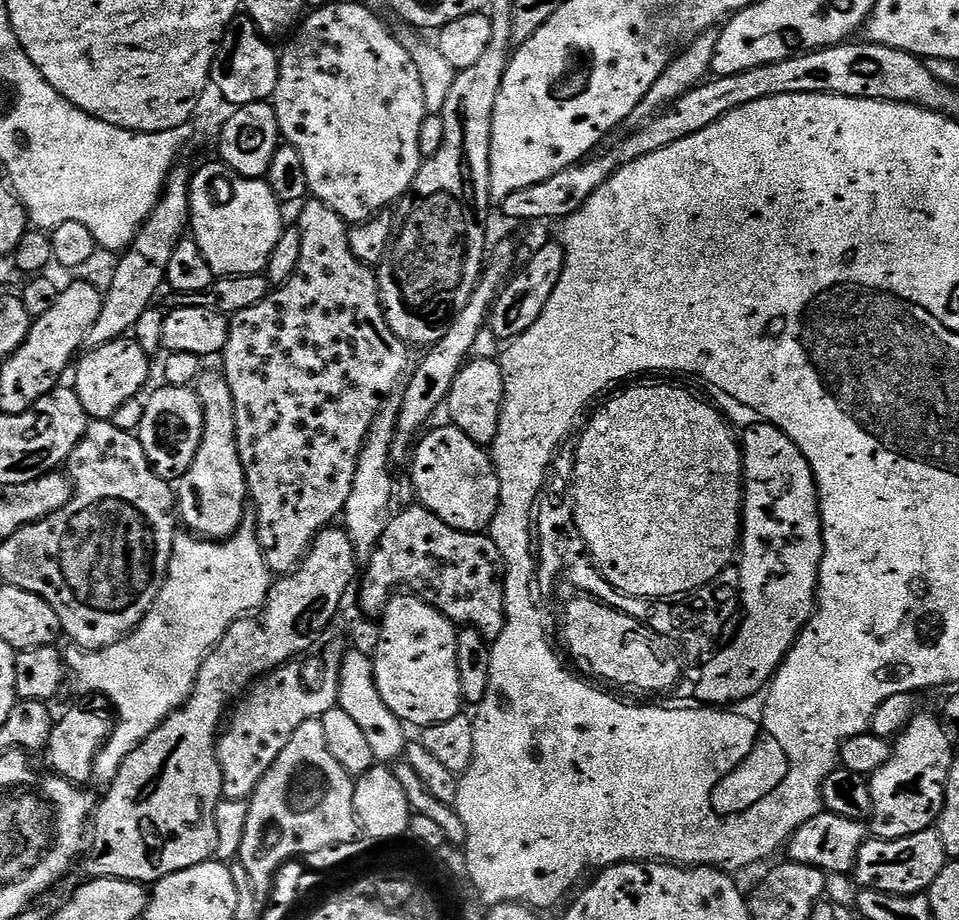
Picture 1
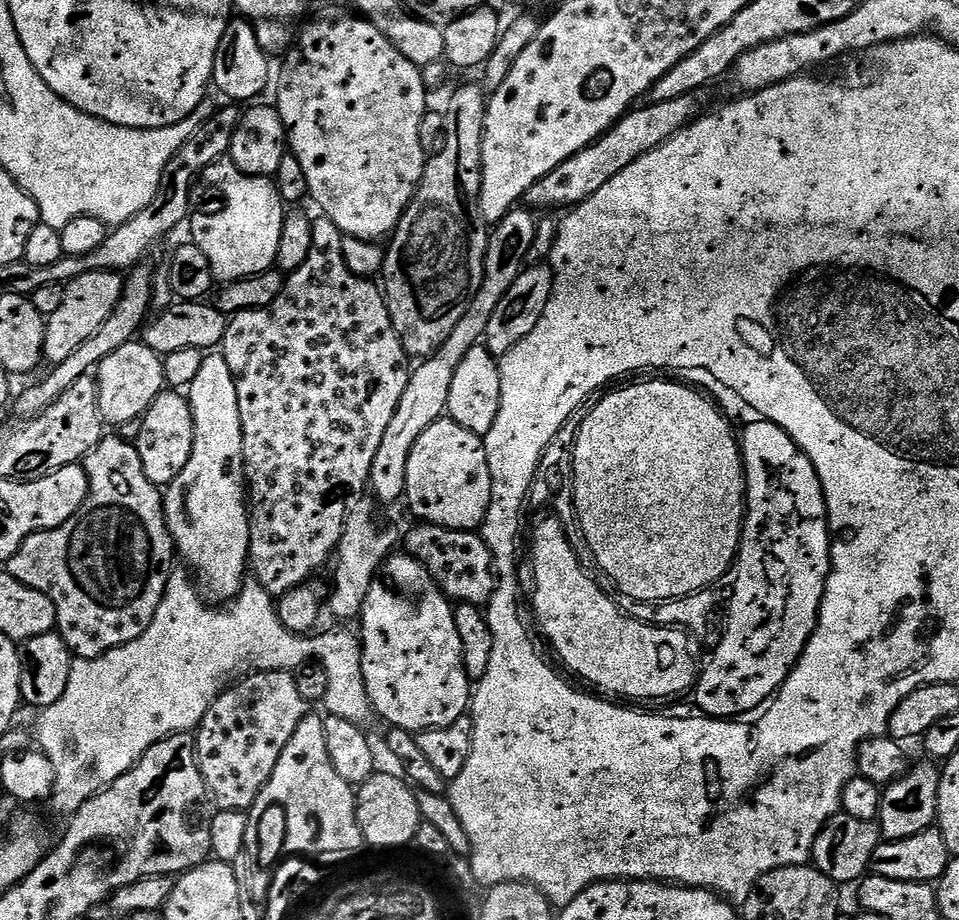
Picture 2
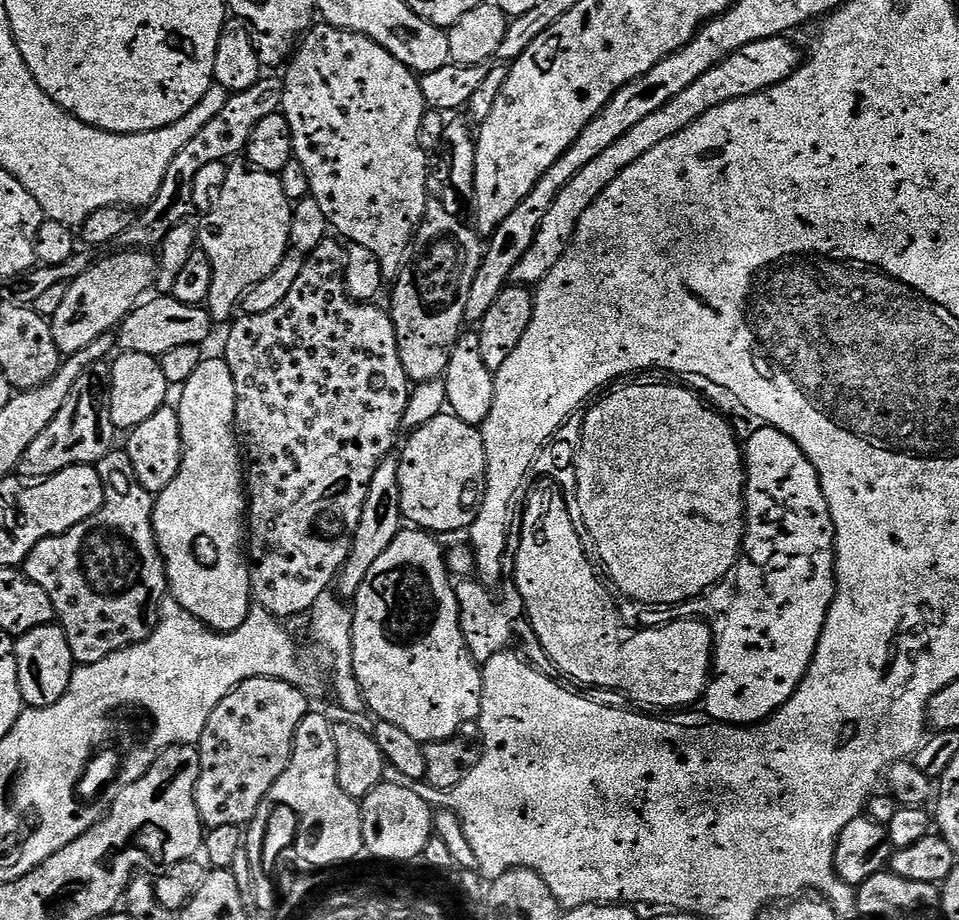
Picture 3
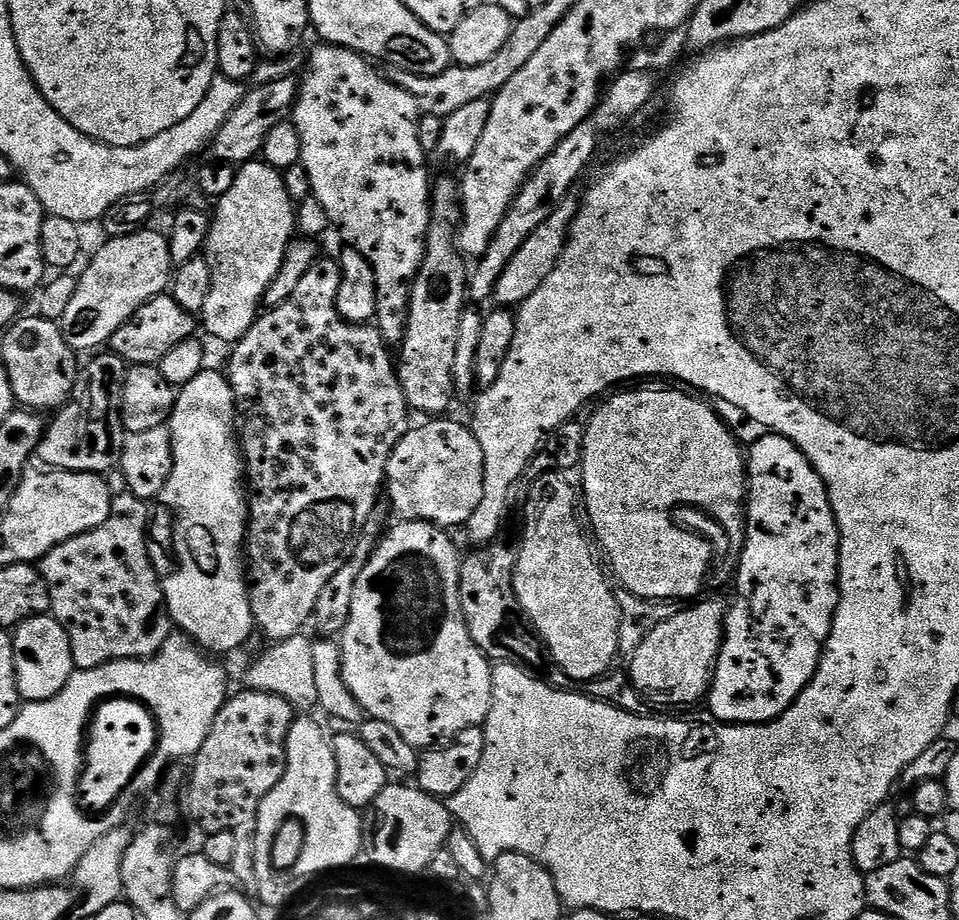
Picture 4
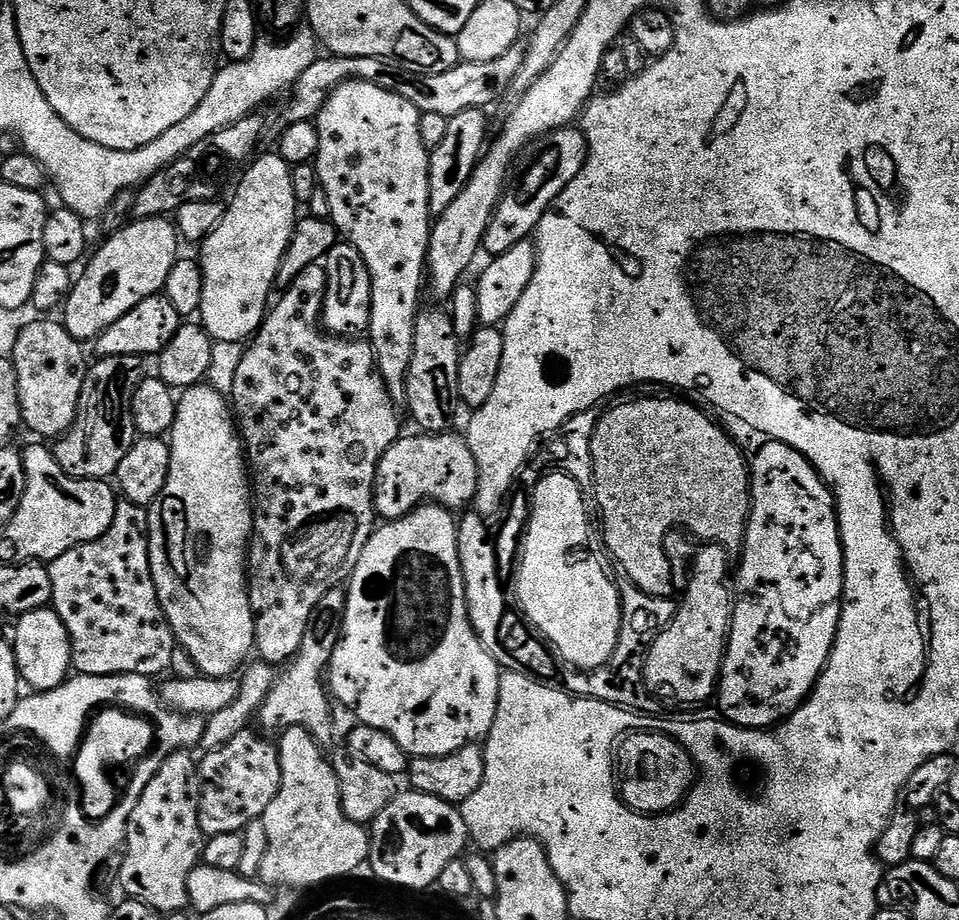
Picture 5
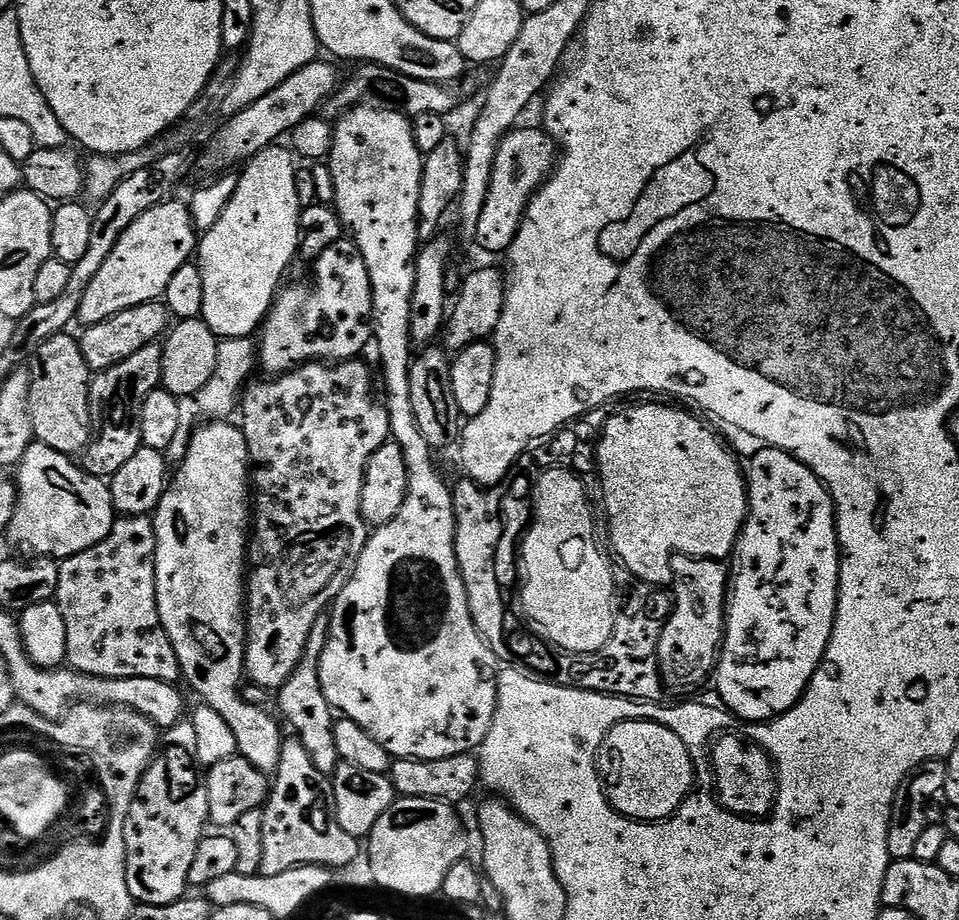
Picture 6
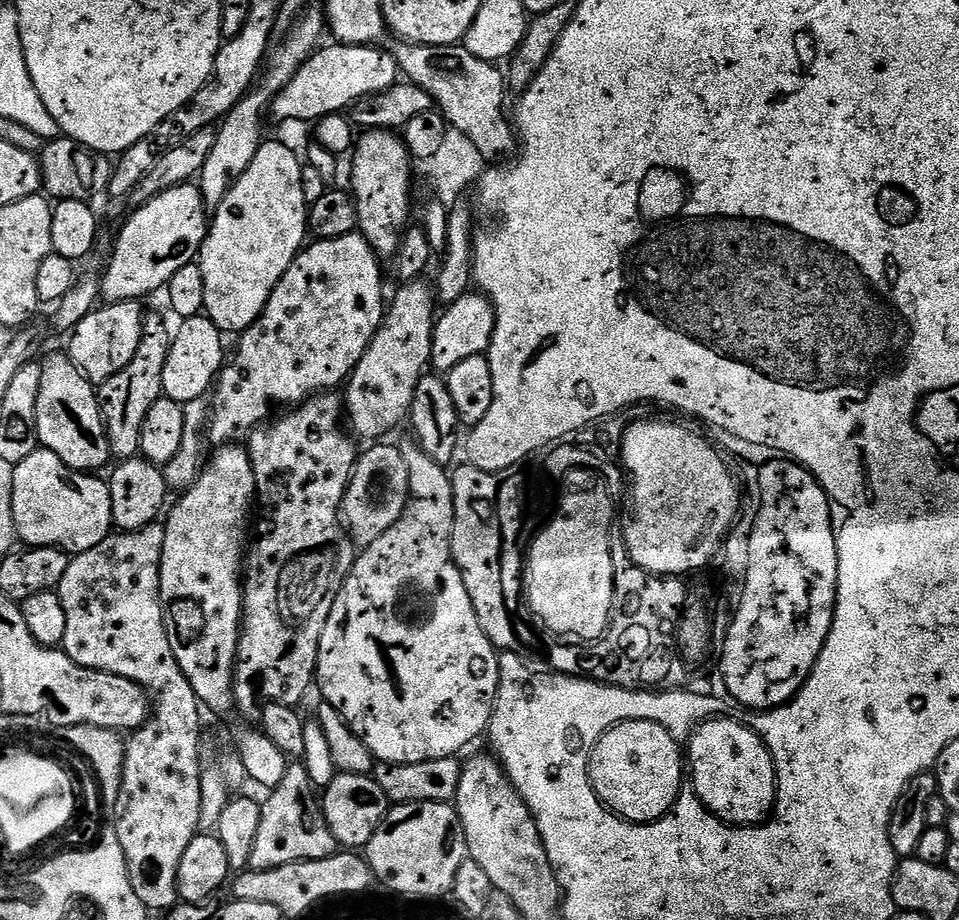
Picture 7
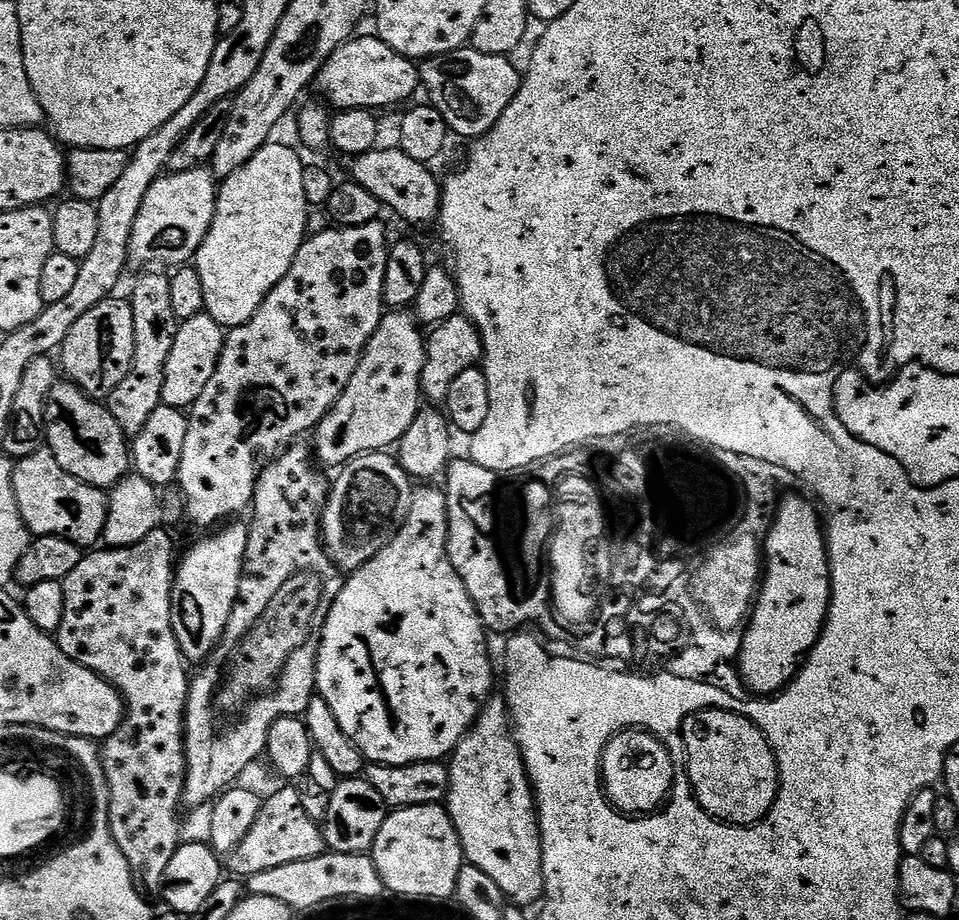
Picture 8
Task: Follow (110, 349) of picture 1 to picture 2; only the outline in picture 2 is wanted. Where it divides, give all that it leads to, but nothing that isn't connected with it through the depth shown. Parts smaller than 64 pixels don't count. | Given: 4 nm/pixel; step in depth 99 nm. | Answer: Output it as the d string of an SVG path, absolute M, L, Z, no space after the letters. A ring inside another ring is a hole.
M133 342L114 350L114 354L110 354L110 358L106 358L95 369L94 379L100 416L108 426L135 425L152 405L154 398L158 398L158 394L166 388L164 362L160 353L150 350L150 346L142 342Z

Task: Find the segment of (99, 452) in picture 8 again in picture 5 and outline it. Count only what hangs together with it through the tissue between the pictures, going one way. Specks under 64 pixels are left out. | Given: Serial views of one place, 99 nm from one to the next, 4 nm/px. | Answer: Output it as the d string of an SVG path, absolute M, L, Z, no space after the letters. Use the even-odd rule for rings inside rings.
M42 318L14 342L10 357L14 370L18 374L18 398L20 399L20 419L25 429L33 432L33 437L52 436L59 438L70 430L78 414L78 402L84 385L84 352L81 341L75 340L63 323Z

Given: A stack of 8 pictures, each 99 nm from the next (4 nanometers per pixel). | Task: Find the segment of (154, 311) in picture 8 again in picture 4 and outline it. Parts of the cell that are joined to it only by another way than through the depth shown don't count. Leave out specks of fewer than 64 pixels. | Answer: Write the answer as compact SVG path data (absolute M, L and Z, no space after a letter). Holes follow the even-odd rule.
M104 354L93 355L93 360L79 369L71 400L53 415L56 417L50 420L40 439L36 456L49 469L108 474L119 465L126 435L120 407L129 365L120 356L100 355Z

